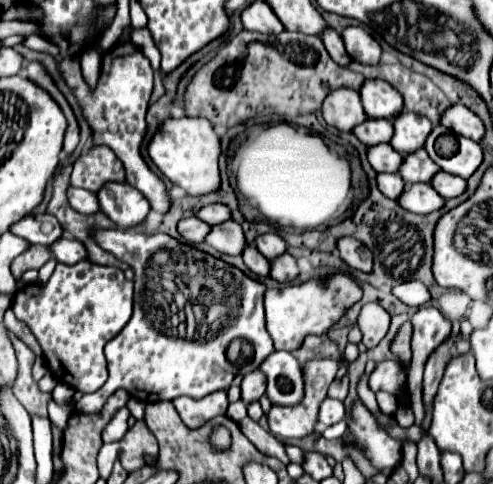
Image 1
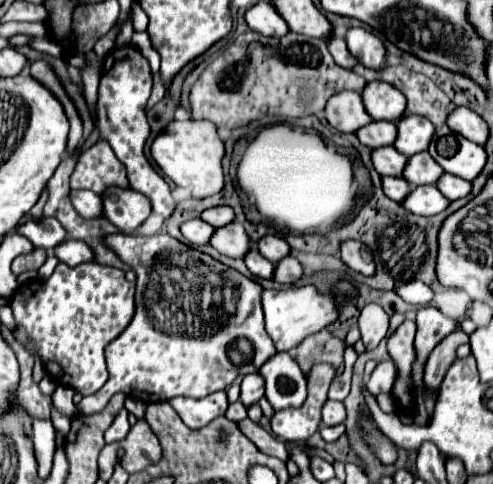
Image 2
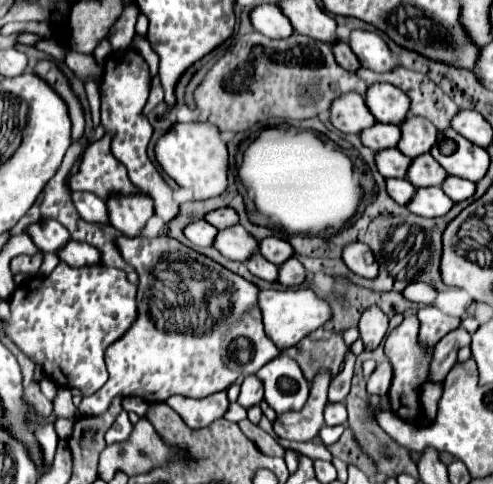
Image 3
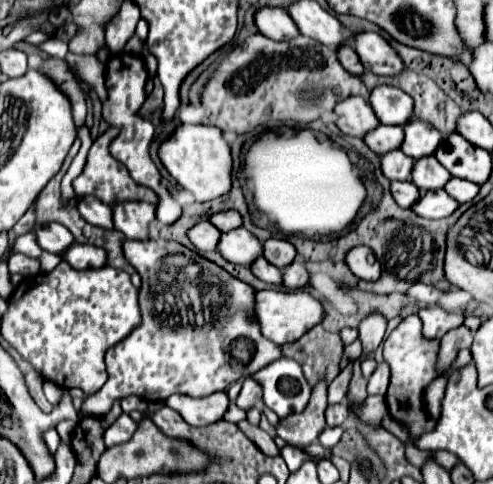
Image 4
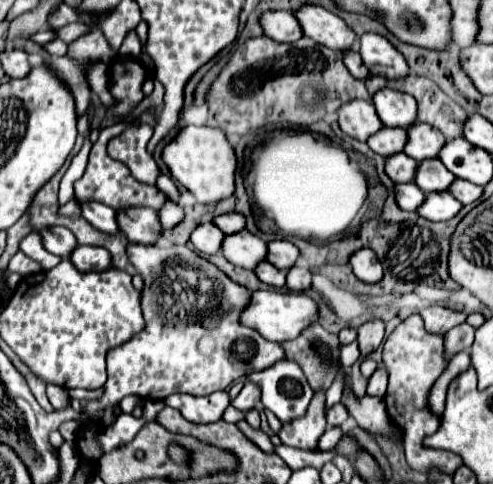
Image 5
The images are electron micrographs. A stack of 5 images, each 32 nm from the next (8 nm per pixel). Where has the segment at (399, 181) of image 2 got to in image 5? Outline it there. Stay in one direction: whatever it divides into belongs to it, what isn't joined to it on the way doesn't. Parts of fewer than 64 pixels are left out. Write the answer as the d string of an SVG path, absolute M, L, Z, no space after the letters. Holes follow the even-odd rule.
M412 182L394 184L394 196L396 196L398 206L404 208L404 210L410 210L410 212L414 212L422 204L422 200L424 200L424 194Z

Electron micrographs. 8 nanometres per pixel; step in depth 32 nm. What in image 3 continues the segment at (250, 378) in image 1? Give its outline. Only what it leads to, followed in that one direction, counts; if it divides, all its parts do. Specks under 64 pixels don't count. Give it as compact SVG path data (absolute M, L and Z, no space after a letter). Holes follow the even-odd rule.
M246 376L242 382L242 390L238 396L238 404L244 408L250 408L254 404L260 404L264 398L264 386L256 376Z

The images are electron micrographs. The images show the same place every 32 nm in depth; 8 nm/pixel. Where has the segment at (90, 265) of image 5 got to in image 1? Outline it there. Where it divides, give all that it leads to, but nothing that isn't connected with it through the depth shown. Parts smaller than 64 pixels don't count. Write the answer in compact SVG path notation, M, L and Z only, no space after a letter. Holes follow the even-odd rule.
M58 238L52 246L50 246L54 258L62 264L76 264L80 260L86 258L86 248L82 246L82 242L78 240L70 240L70 238Z

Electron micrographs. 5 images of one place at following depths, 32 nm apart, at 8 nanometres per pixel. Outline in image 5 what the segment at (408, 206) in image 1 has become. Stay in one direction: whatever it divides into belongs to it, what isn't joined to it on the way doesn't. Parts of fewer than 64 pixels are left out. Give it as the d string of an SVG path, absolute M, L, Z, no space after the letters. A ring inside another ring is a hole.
M434 192L426 196L426 200L422 202L422 206L418 206L416 212L428 220L446 220L458 214L460 208L462 204L452 198L450 192Z

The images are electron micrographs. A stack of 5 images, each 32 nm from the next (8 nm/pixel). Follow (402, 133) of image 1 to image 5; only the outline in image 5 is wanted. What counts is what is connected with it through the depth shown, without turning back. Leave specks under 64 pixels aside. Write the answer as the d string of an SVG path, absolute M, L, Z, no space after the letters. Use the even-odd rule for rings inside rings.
M414 122L406 132L408 132L408 140L404 152L416 162L436 158L436 152L440 152L440 144L444 144L442 132L432 128L430 124Z

